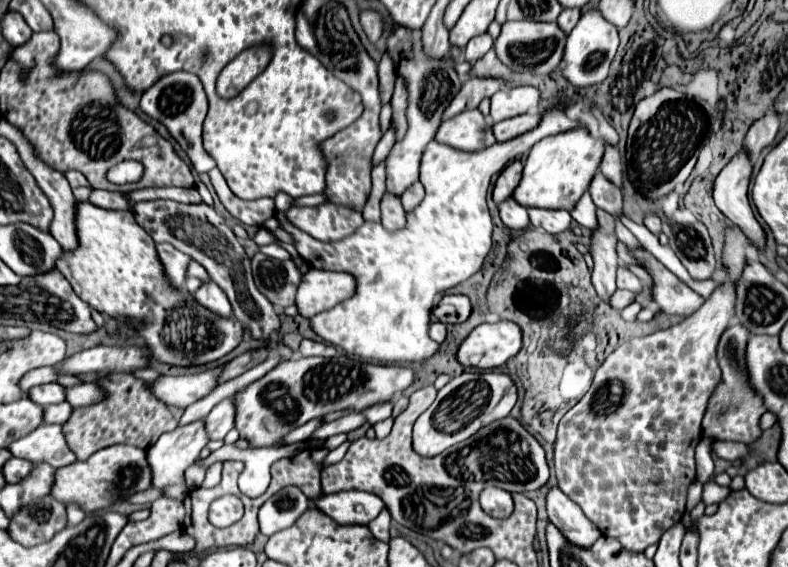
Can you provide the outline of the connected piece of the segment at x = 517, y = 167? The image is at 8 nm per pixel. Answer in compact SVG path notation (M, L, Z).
M518 159L512 161L510 165L506 165L506 167L500 171L500 175L498 175L498 179L496 179L496 185L494 185L494 193L492 193L494 203L502 203L504 199L512 197L514 189L516 189L518 183L520 183L520 175L522 175L522 163L520 163Z

